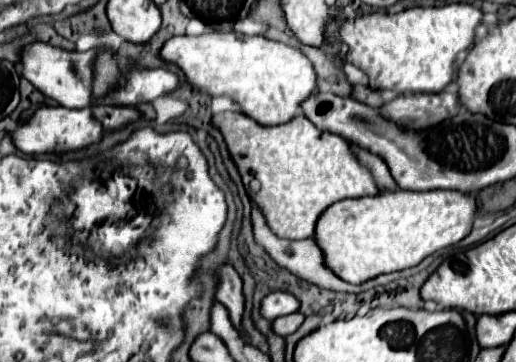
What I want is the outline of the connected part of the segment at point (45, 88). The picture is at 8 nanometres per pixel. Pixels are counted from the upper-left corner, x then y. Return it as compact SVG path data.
M34 41L20 51L20 65L22 75L40 89L46 97L54 99L56 103L72 109L88 107L92 101L92 59L98 53L98 49L90 49L84 53L78 51L64 51L58 47L52 47L42 41Z

